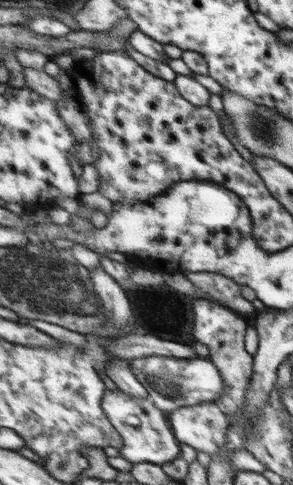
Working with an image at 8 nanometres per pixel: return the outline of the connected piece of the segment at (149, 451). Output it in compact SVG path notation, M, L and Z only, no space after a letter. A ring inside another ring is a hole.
M121 388L118 391L107 390L103 407L109 419L125 438L125 447L120 451L129 461L155 463L162 466L182 455L181 442L175 435L174 429L171 429L172 422L167 421L165 410L155 403L153 397L135 397Z

